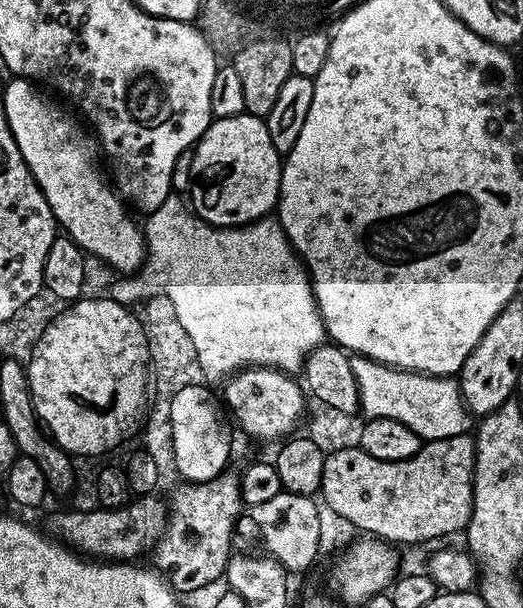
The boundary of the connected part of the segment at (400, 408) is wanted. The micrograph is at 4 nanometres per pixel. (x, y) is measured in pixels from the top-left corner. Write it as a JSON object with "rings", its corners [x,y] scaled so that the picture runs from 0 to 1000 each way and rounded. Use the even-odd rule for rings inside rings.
{"rings":[[[679,582],[671,584],[671,609],[685,628],[690,679],[702,689],[753,688],[815,727],[881,717],[897,706],[899,681],[887,666],[880,633],[866,620],[771,612]]]}

